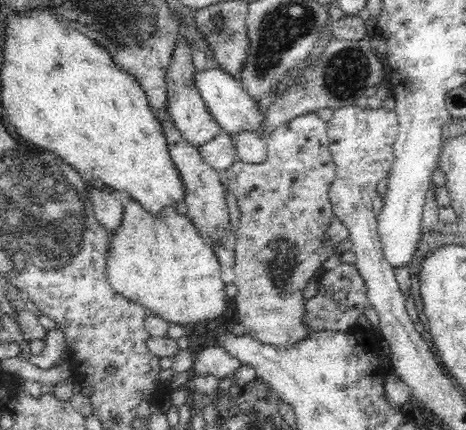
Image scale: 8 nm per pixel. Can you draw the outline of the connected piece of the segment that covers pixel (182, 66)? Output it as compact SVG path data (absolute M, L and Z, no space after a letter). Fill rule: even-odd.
M179 34L177 36L177 45L173 48L166 73L167 106L171 115L170 121L173 121L182 136L191 145L199 148L203 143L215 139L217 135L224 133L224 131L215 121L208 107L205 106L204 99L201 98L200 91L197 89L197 68L193 66L193 56L191 56L191 48L189 48L190 43L186 41L185 35Z

